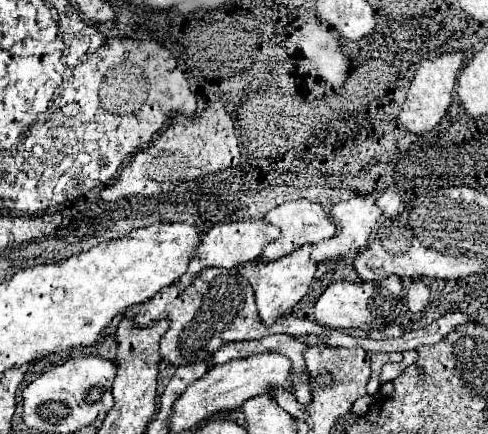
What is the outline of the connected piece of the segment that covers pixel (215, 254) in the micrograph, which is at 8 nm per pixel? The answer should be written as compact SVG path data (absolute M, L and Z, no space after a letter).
M258 218L258 220L246 220L246 222L244 220L242 222L220 222L210 232L206 232L202 236L200 244L194 248L194 256L190 260L186 276L182 276L176 282L176 286L180 290L186 290L198 278L198 274L204 268L212 268L212 266L218 266L218 268L236 268L236 266L240 266L244 262L250 262L250 260L258 258L262 254L262 250L266 248L266 244L272 242L274 238L278 238L278 228L264 224L262 218Z

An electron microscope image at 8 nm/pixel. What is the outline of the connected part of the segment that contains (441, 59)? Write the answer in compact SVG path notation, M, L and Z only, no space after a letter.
M444 52L436 58L420 62L418 70L414 72L414 80L406 92L402 110L396 116L398 124L402 124L414 136L434 130L458 94L458 74L462 72L464 64L466 64L466 58L462 52Z

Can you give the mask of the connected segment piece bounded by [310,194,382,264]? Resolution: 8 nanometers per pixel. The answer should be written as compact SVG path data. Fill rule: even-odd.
M358 196L346 202L338 202L332 210L332 220L338 226L338 234L326 242L312 246L312 260L316 264L352 256L368 246L372 226L382 216L382 210L374 204L374 196Z

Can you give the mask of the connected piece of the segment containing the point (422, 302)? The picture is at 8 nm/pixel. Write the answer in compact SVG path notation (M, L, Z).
M410 282L408 286L408 308L412 314L420 314L430 300L430 290L426 282Z

